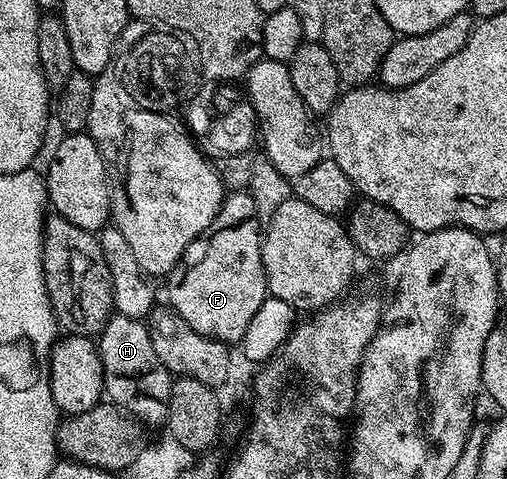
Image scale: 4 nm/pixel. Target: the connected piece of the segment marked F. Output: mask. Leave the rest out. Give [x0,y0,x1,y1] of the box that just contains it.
[166,192,268,344]

